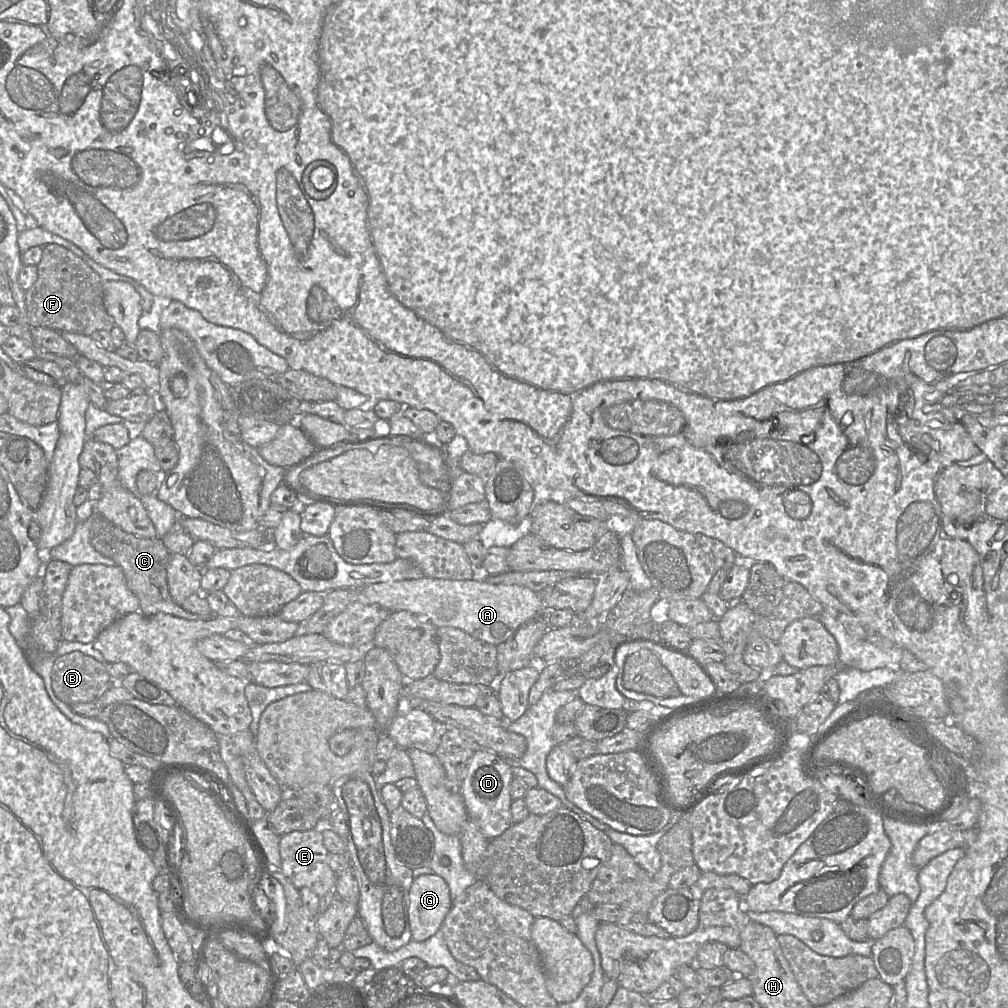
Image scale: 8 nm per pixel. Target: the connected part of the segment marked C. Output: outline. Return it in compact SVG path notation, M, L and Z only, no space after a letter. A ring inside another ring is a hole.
M95 511L91 516L90 542L98 553L110 558L122 569L127 587L138 598L139 611L144 616L163 612L187 620L207 619L184 610L171 598L167 584L167 563L170 552L160 538L136 537L121 530Z

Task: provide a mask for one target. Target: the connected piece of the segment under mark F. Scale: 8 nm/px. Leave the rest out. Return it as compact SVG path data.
M52 243L42 248L42 259L37 265L37 280L25 291L29 325L87 336L97 330L110 332L116 325L104 305L100 276L83 259L63 246Z

